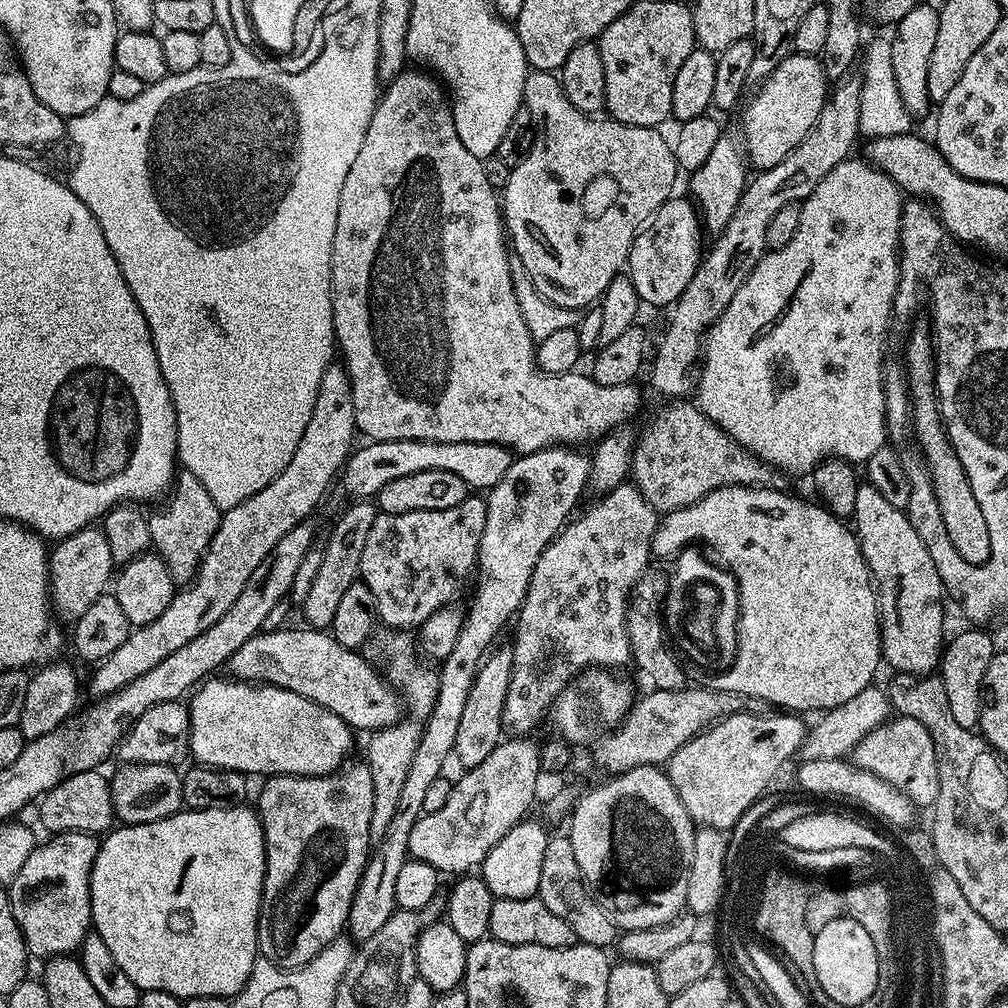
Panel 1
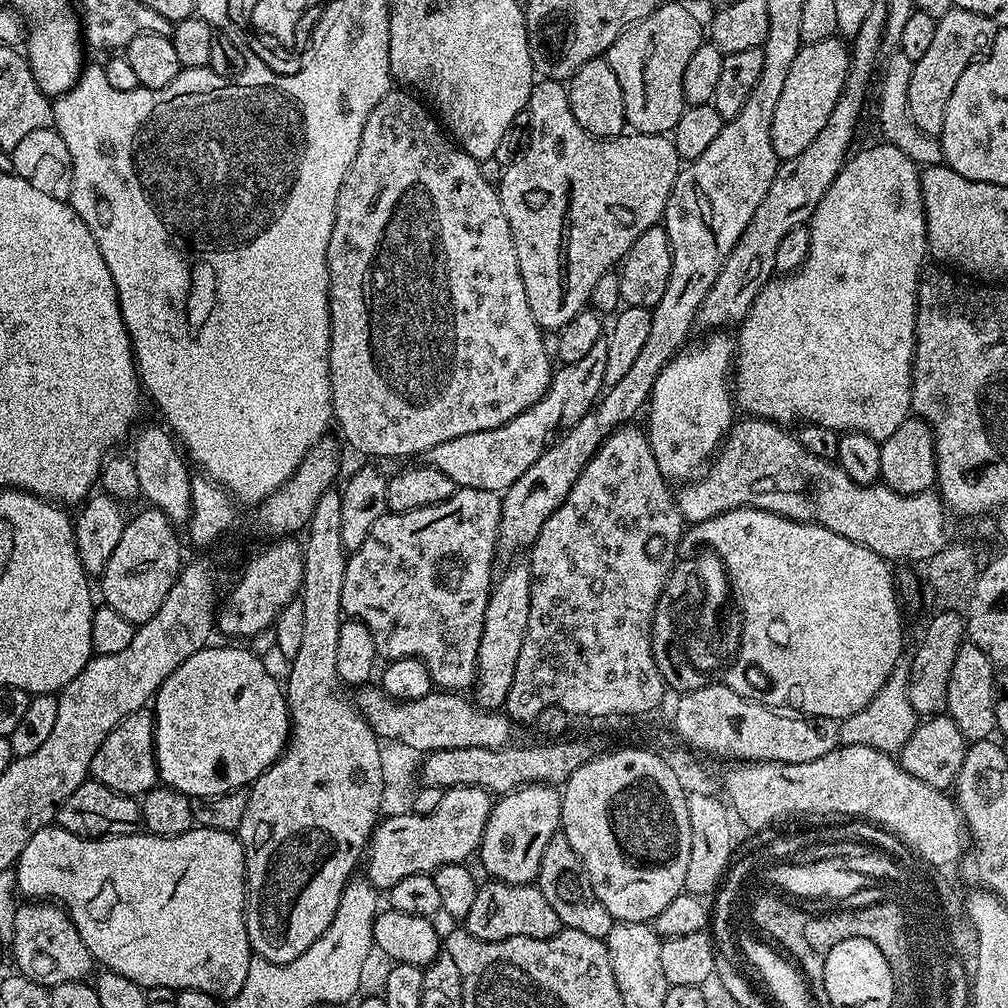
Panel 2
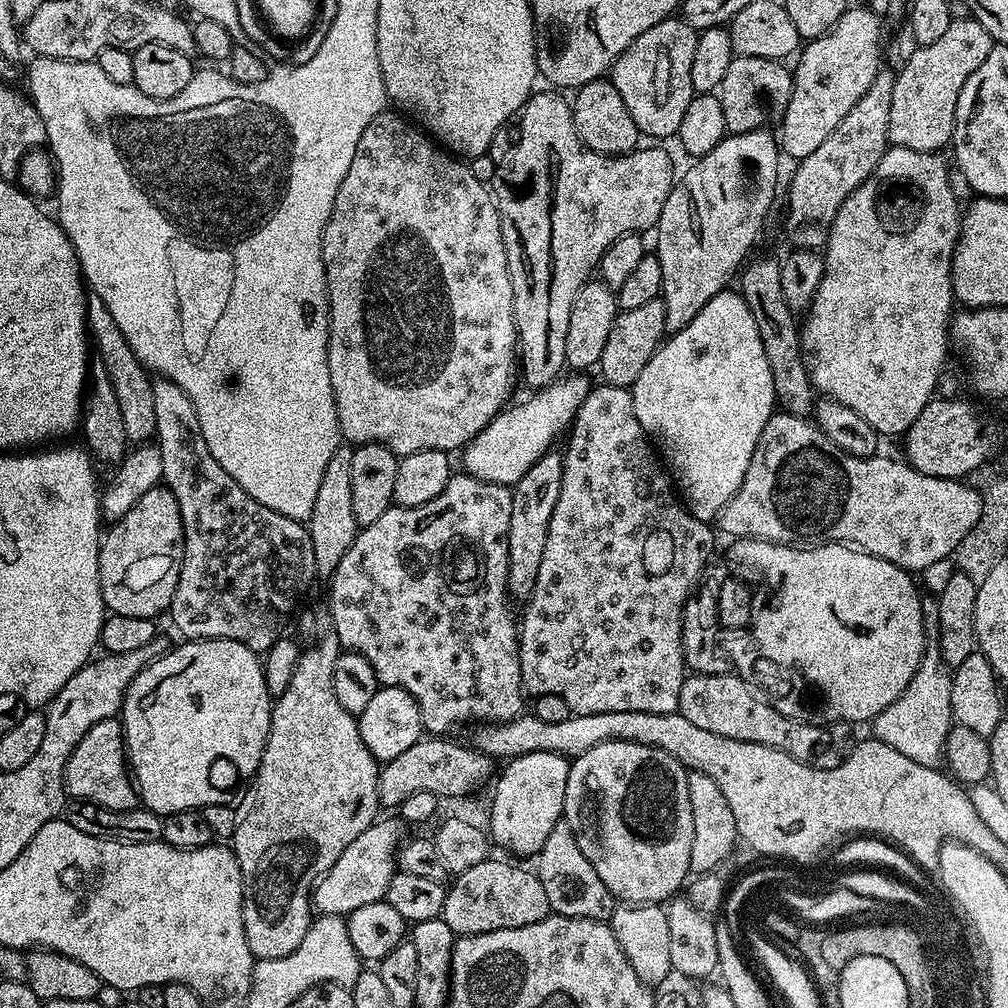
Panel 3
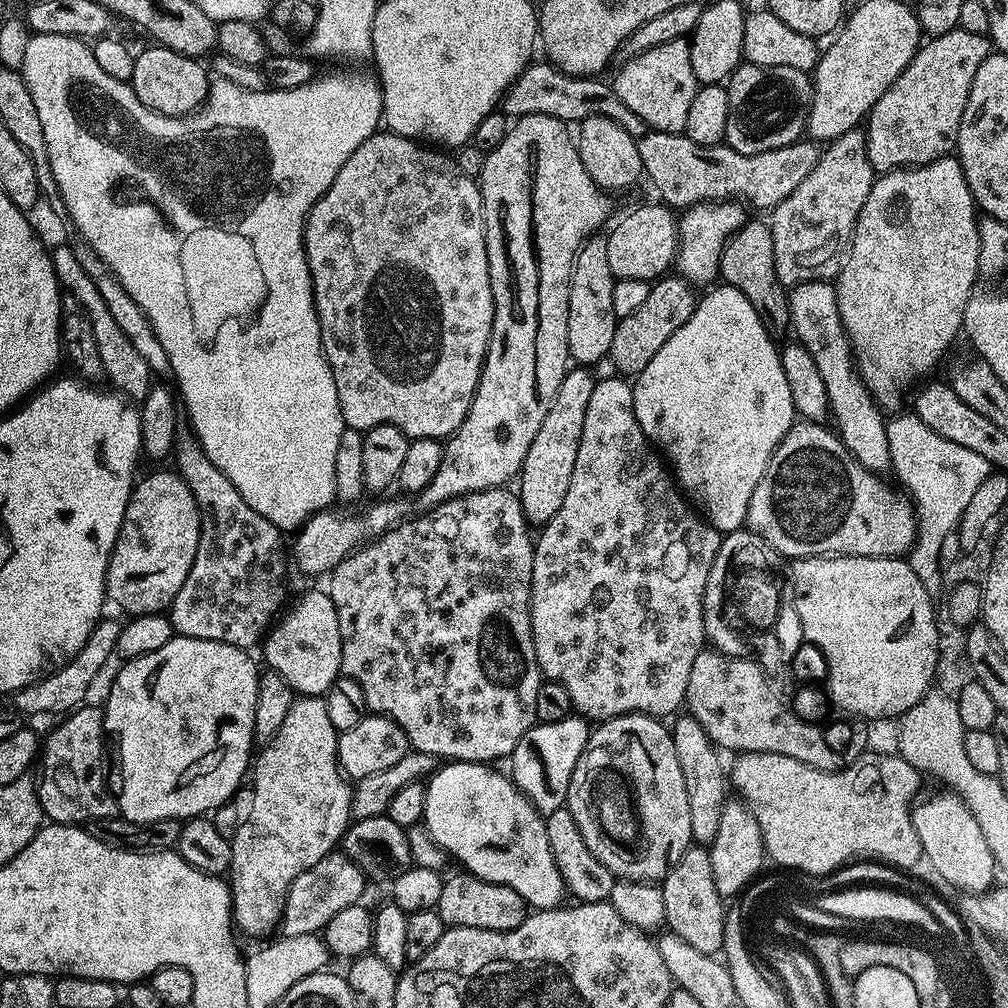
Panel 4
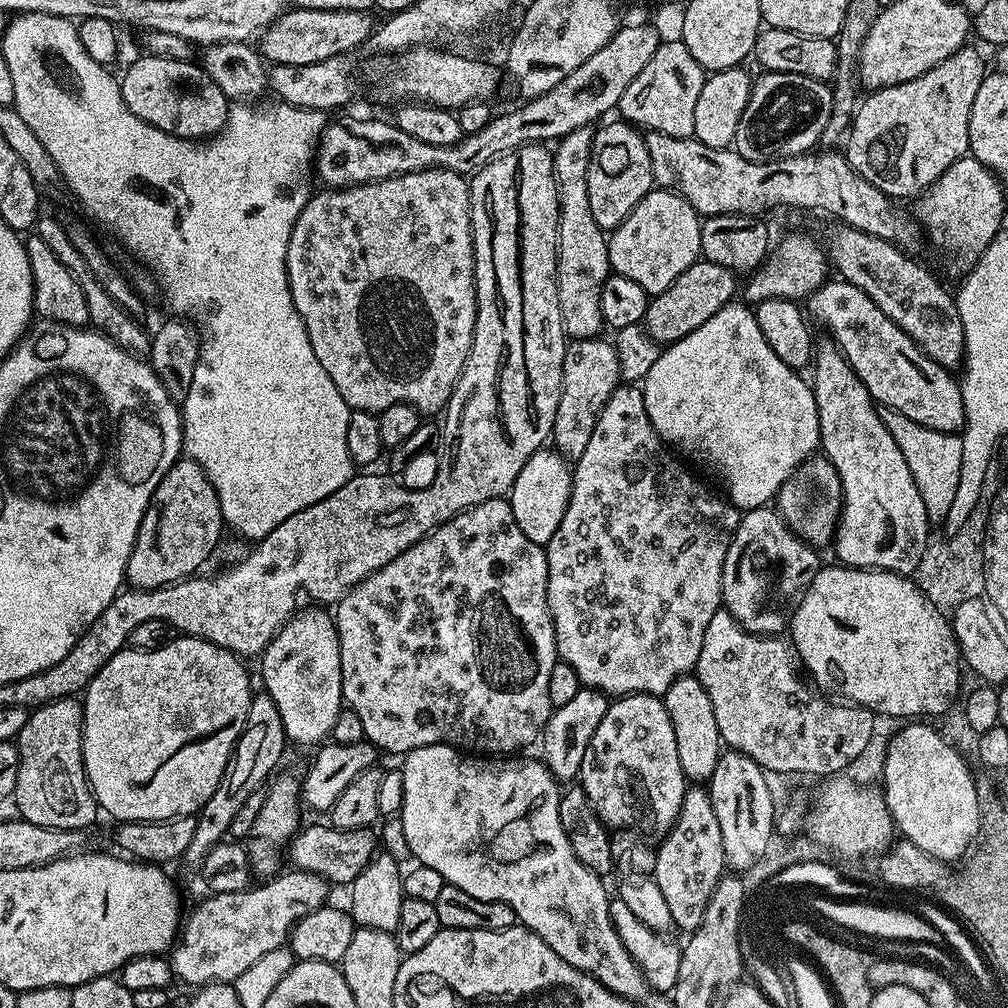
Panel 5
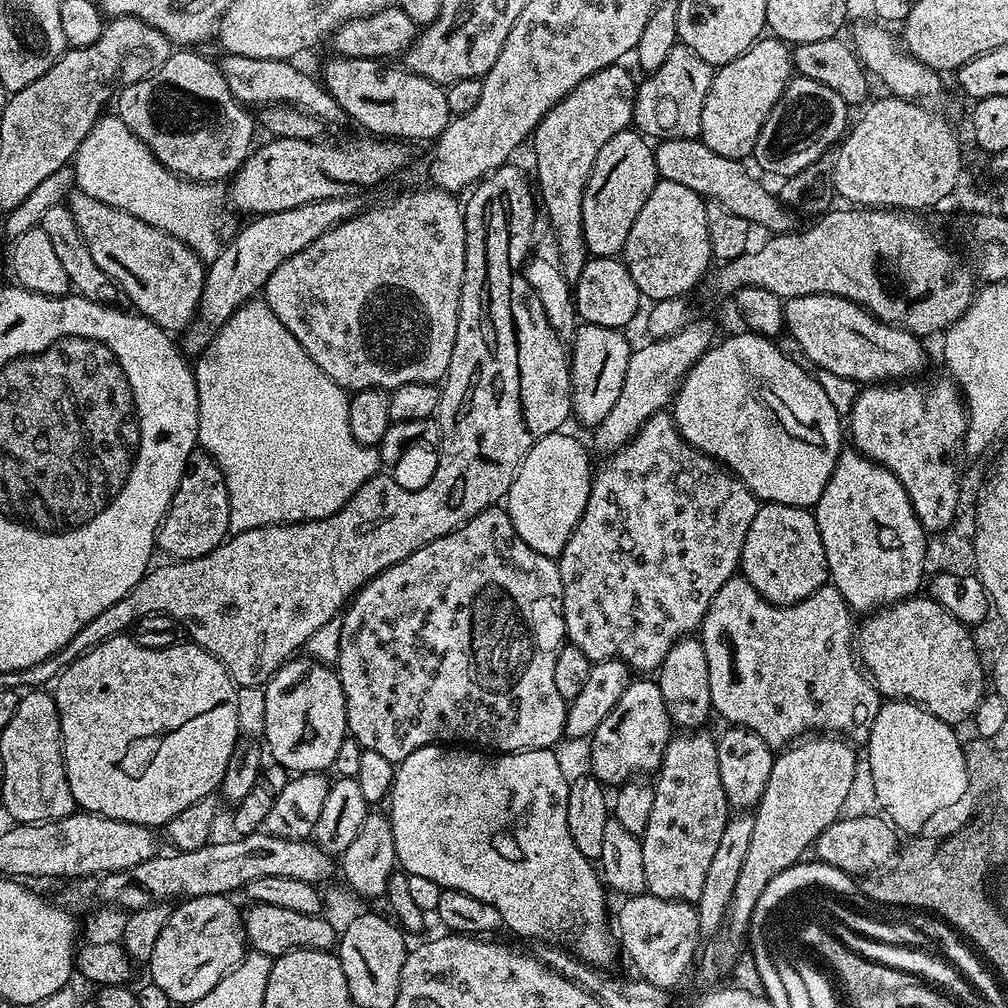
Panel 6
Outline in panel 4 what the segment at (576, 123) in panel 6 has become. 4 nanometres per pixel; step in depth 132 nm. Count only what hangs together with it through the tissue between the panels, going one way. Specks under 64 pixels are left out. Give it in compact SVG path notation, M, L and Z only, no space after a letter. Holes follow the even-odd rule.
M603 235L589 236L576 255L572 267L568 317L566 318L566 342L568 355L577 365L593 366L607 357L612 350L614 330L618 318L614 314L614 286L617 279L606 262L606 239Z

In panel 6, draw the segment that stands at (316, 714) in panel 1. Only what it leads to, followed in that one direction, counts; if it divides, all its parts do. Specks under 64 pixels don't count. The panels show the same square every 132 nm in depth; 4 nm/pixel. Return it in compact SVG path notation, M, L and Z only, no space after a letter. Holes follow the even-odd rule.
M121 634L103 640L97 648L91 648L85 656L79 656L54 681L54 695L60 715L60 737L64 747L64 769L77 809L94 812L97 816L125 820L131 824L164 826L170 818L174 818L174 814L182 814L186 806L194 806L194 802L213 795L220 787L232 752L242 736L238 726L237 687L226 666L222 666L222 662L214 658L214 654L191 642L181 642L162 650L150 650L146 646L138 646L138 642L132 639L131 635Z

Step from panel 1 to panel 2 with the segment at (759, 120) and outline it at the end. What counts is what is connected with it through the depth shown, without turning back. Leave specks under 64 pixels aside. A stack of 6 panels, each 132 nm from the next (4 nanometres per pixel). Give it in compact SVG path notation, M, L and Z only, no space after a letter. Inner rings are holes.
M836 36L809 44L801 43L794 62L790 62L790 74L786 82L782 82L778 106L774 106L772 145L781 161L802 154L802 150L818 138L822 126L826 126L826 118L830 118L830 110L834 110L848 77L849 51L849 45Z

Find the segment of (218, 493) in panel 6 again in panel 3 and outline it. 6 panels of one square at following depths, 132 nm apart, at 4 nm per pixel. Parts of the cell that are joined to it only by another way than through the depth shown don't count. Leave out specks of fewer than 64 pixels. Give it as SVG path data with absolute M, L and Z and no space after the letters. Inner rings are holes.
M157 486L146 490L134 506L123 518L115 521L112 528L103 533L98 558L98 578L104 599L104 607L109 613L130 618L146 618L151 620L159 617L159 612L167 613L172 607L174 590L178 586L178 574L184 557L184 527L182 514L178 510L178 502L174 494L166 486Z

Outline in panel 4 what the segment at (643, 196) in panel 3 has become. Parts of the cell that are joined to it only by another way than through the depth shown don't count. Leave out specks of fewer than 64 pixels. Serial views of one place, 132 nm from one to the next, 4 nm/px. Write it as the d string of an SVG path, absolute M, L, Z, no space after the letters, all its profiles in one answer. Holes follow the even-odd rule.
M550 114L521 116L509 127L506 138L485 155L478 183L484 207L490 288L494 294L492 340L470 410L462 426L447 437L442 466L434 474L434 482L418 494L421 509L437 508L454 496L502 488L515 481L526 450L530 450L530 442L534 442L534 434L542 427L550 402L554 402L554 394L558 394L558 386L562 386L562 378L568 373L566 318L572 267L584 241L601 231L610 200L609 193L599 188L586 166L582 166L580 149L568 128L565 121Z

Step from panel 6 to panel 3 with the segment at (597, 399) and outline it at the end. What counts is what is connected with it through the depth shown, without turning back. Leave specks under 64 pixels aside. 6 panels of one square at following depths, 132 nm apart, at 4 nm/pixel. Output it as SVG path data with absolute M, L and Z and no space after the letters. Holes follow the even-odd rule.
M559 451L547 452L512 489L510 502L510 534L508 535L508 594L509 597L527 601L538 578L538 566L542 566L542 553L546 550L546 534L550 534L550 518L554 506L558 506L558 494L562 490L564 458Z

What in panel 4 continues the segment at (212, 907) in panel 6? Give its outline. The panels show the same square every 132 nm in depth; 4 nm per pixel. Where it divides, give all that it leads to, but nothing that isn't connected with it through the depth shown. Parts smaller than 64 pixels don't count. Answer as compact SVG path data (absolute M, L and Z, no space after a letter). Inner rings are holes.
M337 850L322 858L310 870L298 874L288 891L288 897L284 899L284 915L281 916L279 927L283 935L297 936L298 934L310 934L315 936L323 933L324 928L338 914L338 910L346 910L346 906L357 903L364 892L366 877L355 862Z

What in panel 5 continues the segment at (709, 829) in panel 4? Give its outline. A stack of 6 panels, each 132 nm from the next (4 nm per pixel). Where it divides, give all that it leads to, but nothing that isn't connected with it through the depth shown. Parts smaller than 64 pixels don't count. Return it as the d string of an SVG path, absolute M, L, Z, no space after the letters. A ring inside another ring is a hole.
M694 674L678 676L662 697L670 722L674 726L674 742L678 742L678 762L682 762L685 777L692 782L706 782L714 774L720 761L722 741L718 734L718 722L714 719L714 706Z

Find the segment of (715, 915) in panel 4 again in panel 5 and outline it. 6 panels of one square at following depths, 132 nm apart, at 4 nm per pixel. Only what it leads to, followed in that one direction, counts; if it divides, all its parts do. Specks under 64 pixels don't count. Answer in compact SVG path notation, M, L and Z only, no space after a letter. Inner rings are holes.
M692 786L685 791L678 818L659 844L660 848L655 849L654 873L658 890L662 890L666 897L666 906L670 910L673 925L677 929L680 927L684 934L691 934L702 922L702 914L706 914L710 894L714 894L721 876L726 872L722 829L718 826L714 806L703 787Z

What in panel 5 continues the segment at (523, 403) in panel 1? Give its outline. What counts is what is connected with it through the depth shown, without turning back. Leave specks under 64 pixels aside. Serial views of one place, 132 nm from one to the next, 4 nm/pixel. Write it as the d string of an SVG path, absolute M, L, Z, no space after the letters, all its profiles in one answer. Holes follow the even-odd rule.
M427 168L410 174L395 176L389 180L356 184L353 188L334 188L320 191L324 192L318 193L317 196L316 193L309 195L302 214L298 214L298 222L294 222L290 234L290 246L286 250L286 274L290 282L290 298L294 298L294 310L298 310L298 314L306 326L306 334L310 334L310 346L314 346L314 355L318 358L318 362L322 362L322 370L326 370L326 374L330 374L330 382L334 382L334 386L338 386L338 394L342 394L342 398L347 402L349 409L357 412L379 414L395 404L409 404L417 408L421 414L428 414L428 412L443 413L448 407L448 399L451 398L453 390L456 389L458 378L464 372L466 358L470 354L470 346L474 338L474 322L476 321L476 279L474 278L474 254L472 253L472 207L470 206L469 181L465 177L459 176L458 173L445 168Z

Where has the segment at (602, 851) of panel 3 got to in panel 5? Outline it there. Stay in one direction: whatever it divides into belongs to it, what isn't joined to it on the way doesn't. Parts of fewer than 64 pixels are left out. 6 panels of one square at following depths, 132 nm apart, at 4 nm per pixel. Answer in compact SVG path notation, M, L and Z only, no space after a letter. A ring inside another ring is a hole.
M639 692L609 703L598 730L594 730L594 738L590 738L586 758L582 758L578 784L609 829L637 820L646 835L667 836L684 801L686 777L682 762L678 762L674 726L661 697Z

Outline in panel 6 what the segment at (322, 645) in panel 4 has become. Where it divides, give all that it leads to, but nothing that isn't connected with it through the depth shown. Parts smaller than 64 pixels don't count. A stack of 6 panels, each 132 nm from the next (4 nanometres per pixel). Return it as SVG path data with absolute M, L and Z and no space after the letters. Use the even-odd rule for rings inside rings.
M293 658L285 663L264 686L266 722L263 739L266 748L268 744L272 754L271 759L287 769L289 773L321 773L335 765L338 749L348 735L345 692L342 690L340 677L329 665L310 658L300 659Z

